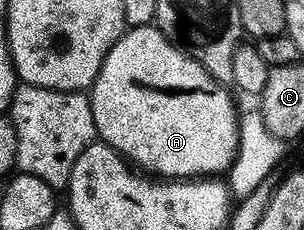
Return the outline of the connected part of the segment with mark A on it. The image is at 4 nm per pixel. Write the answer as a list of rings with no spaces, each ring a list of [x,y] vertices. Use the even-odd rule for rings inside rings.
[[[155,25],[125,29],[114,48],[106,52],[106,60],[102,60],[102,68],[90,87],[99,141],[112,146],[133,167],[161,180],[223,175],[230,170],[239,148],[238,106],[224,90],[198,60],[174,45]]]

